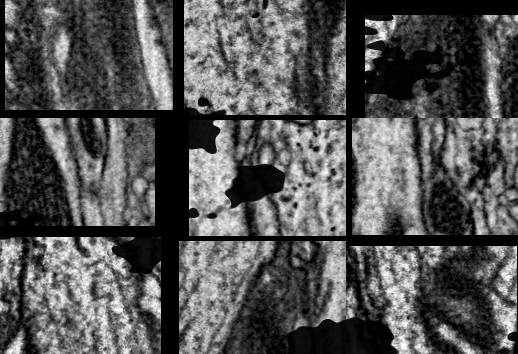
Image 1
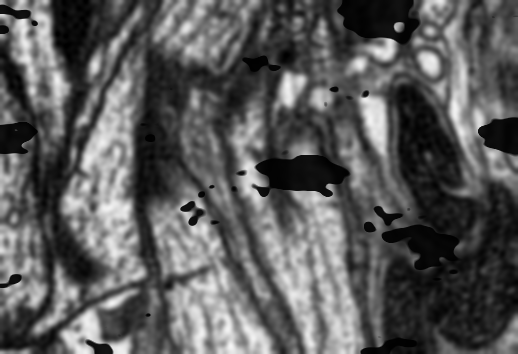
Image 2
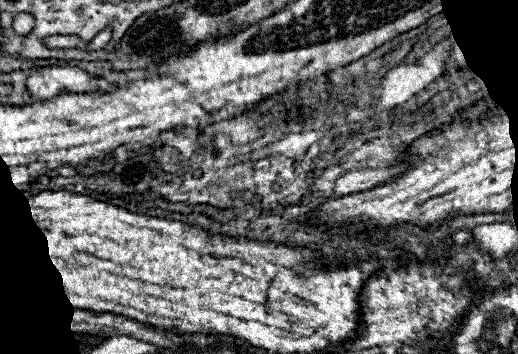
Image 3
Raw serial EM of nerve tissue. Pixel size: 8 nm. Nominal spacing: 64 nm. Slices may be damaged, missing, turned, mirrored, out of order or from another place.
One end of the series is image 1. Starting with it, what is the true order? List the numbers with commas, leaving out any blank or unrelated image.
1, 3, 2

